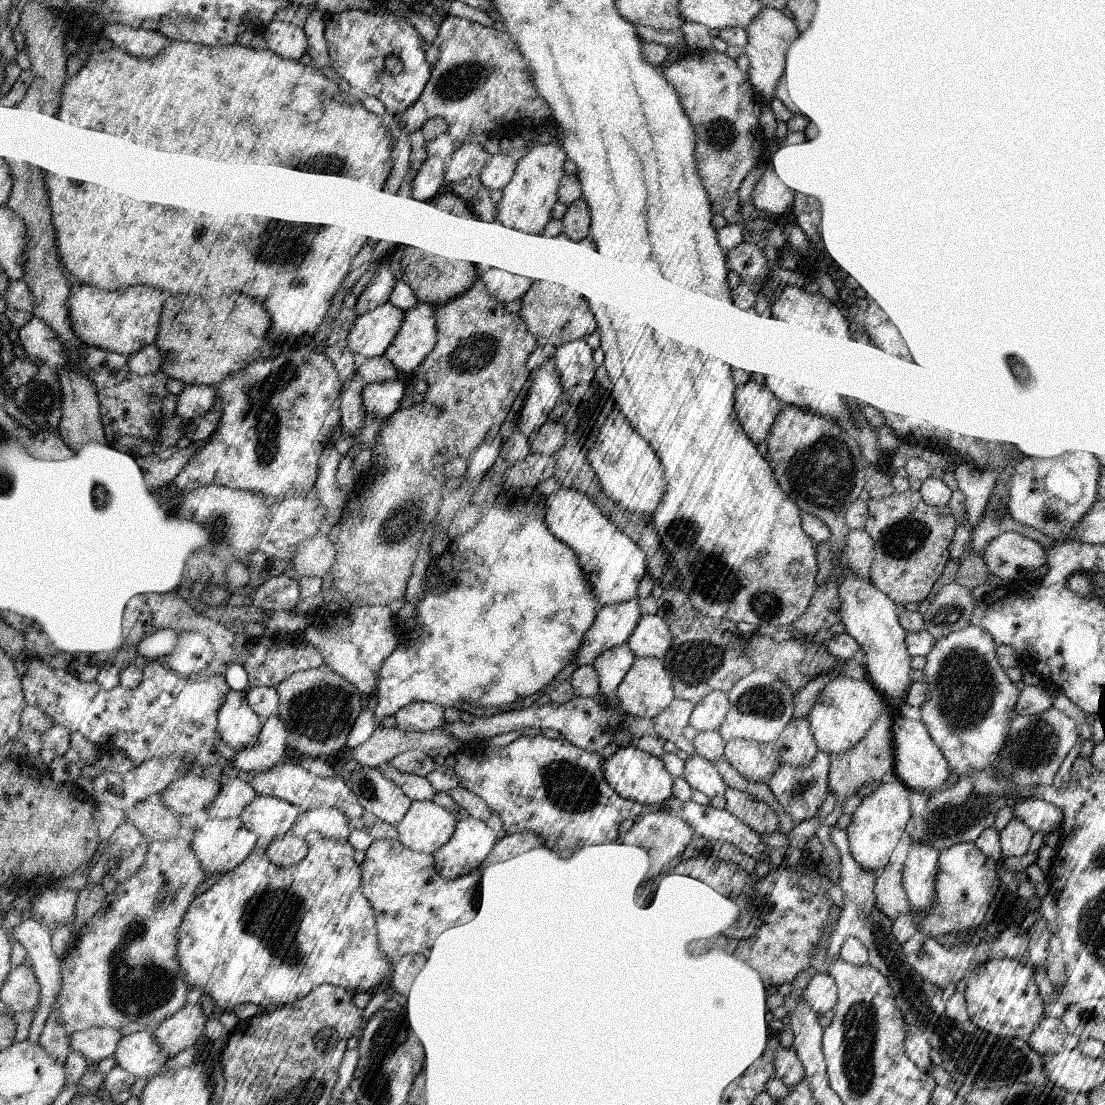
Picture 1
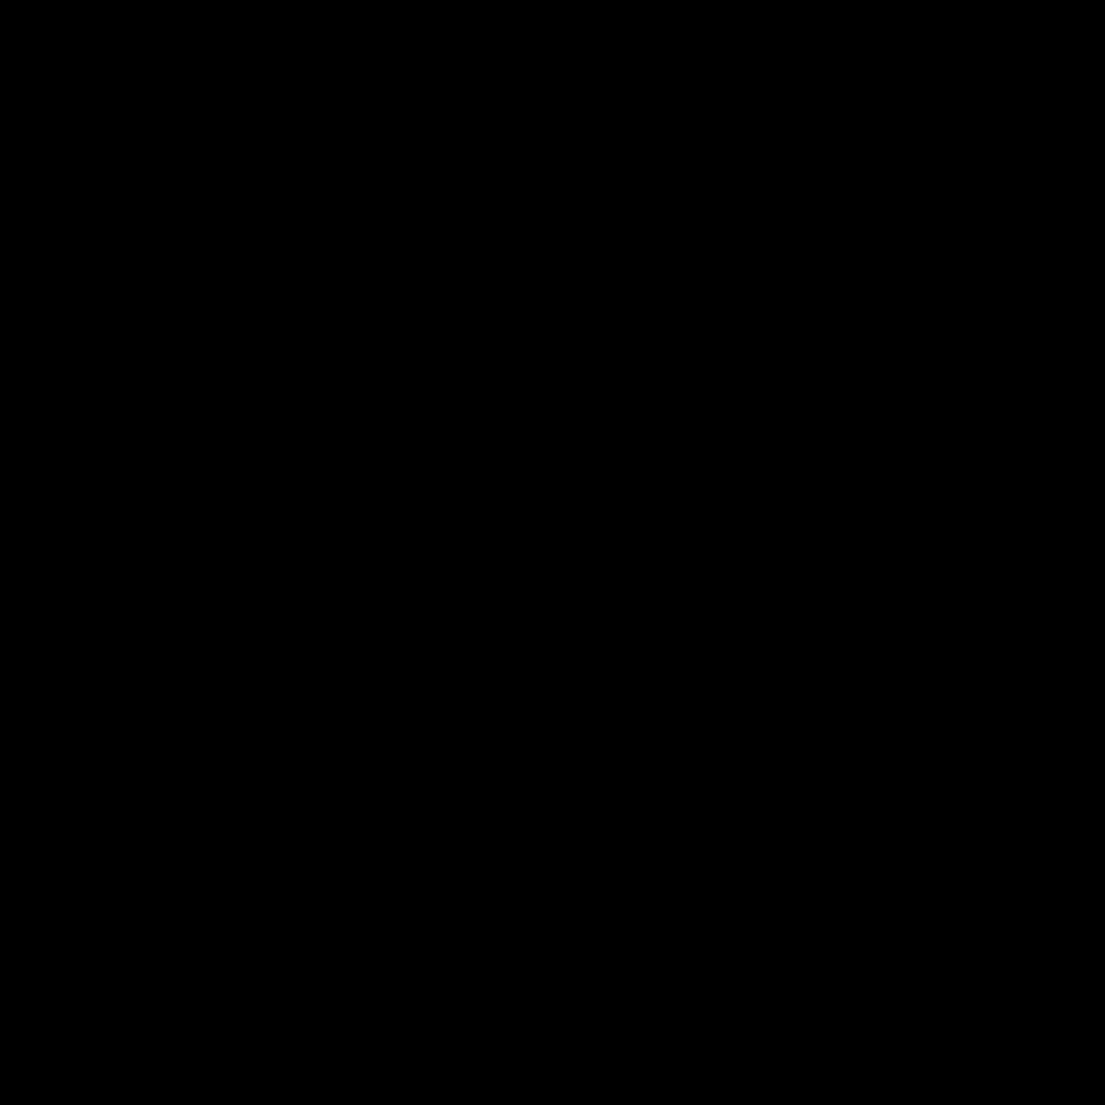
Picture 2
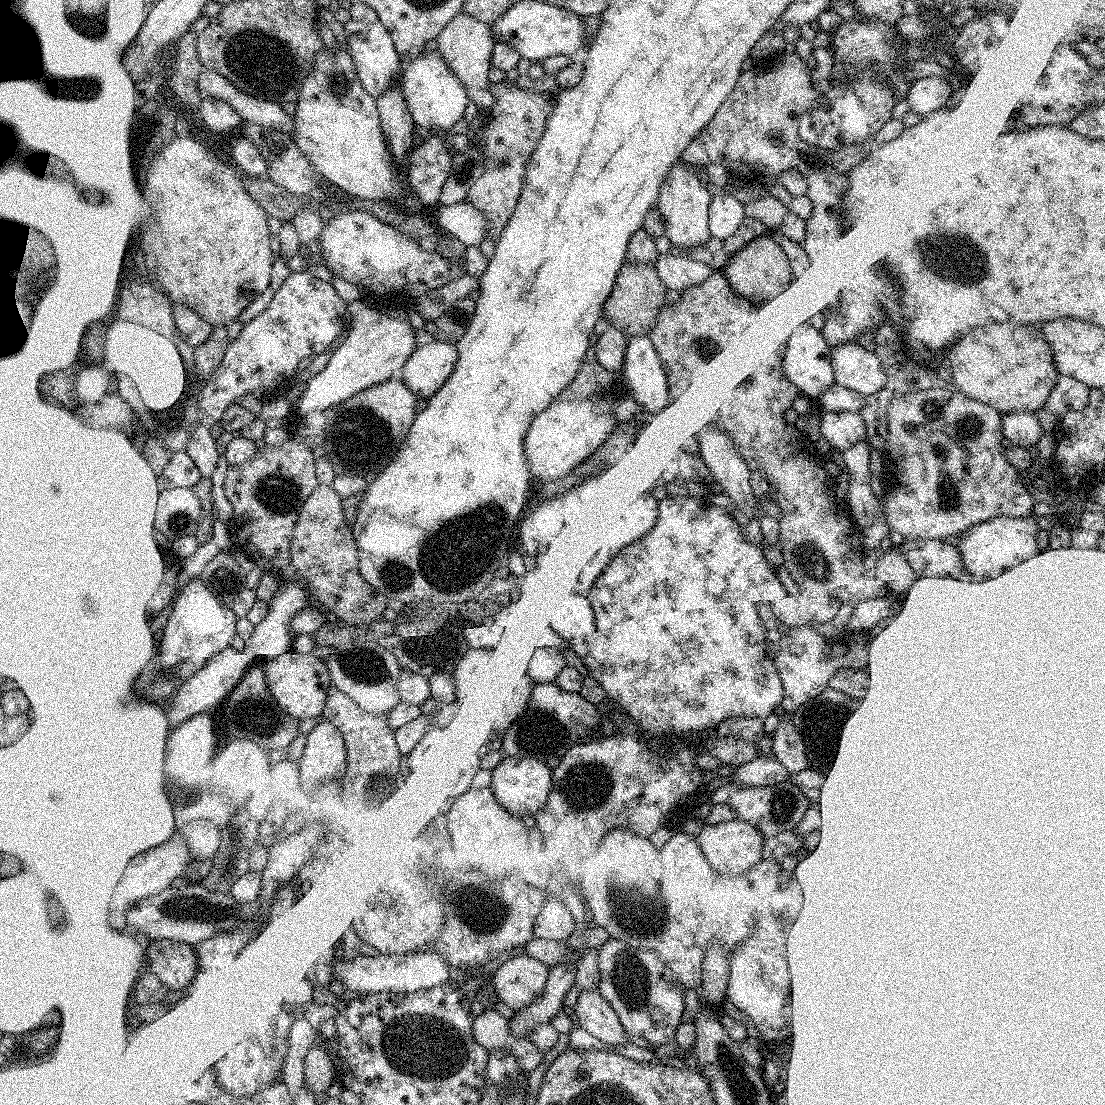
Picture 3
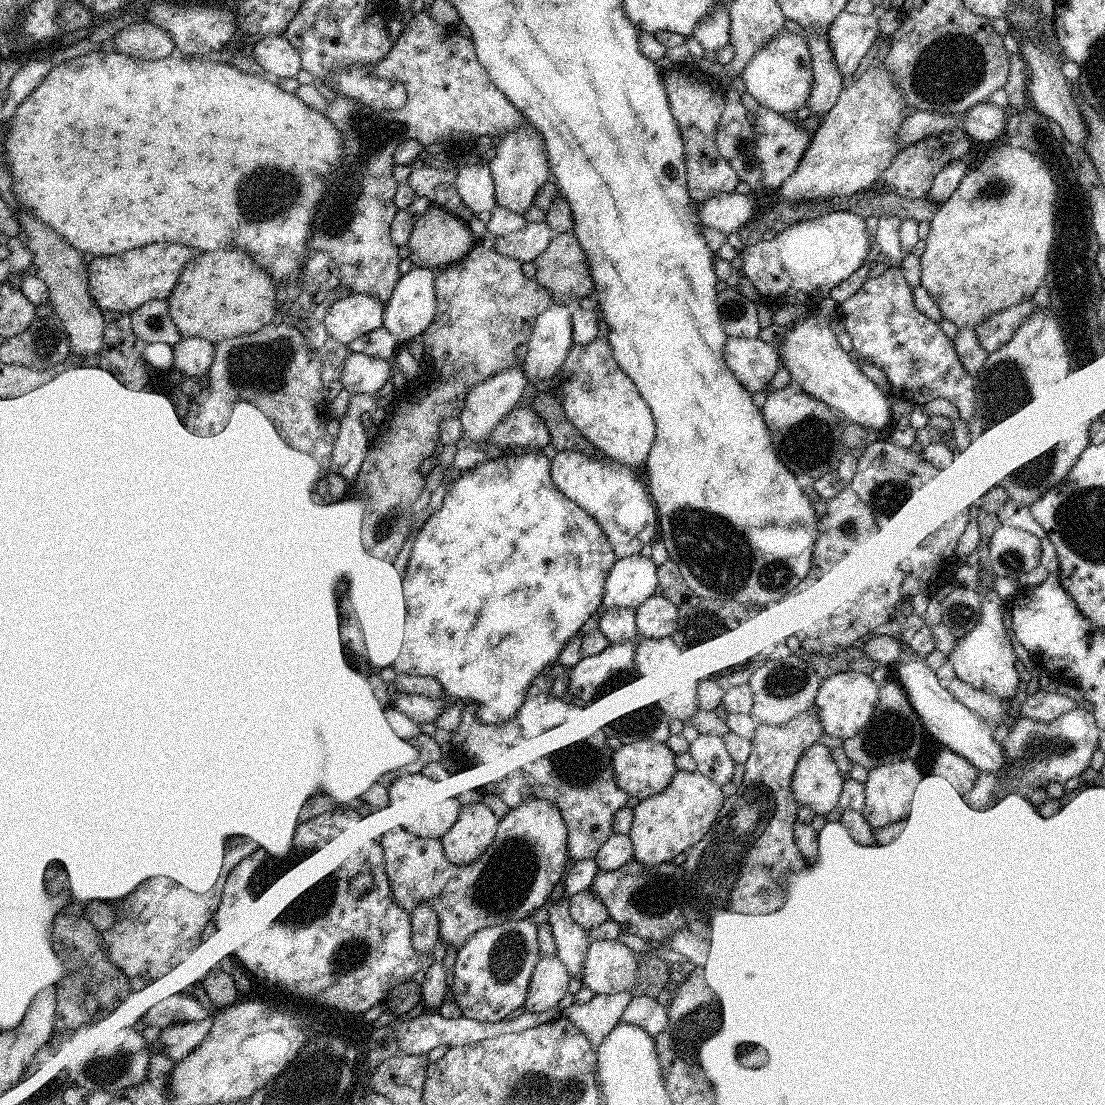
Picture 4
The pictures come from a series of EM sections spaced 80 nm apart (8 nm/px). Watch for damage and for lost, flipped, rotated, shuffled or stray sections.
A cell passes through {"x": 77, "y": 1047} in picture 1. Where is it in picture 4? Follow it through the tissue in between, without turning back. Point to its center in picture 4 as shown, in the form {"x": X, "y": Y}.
{"x": 177, "y": 1007}

